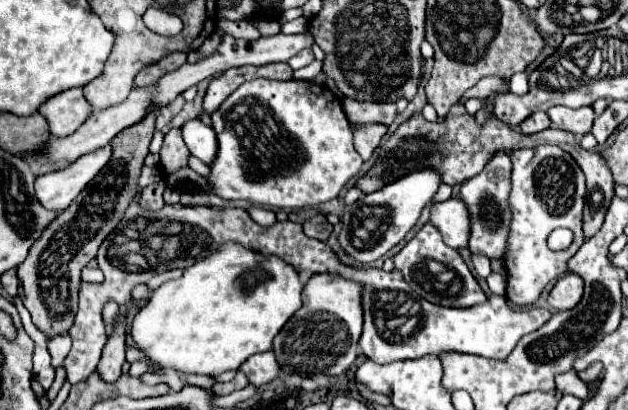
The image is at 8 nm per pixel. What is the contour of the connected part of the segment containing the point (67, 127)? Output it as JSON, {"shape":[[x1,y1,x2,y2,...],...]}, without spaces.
{"shape":[[67,89,47,99,39,113,49,121,49,129,55,137,67,137,87,121,93,107,87,103,83,89]]}

